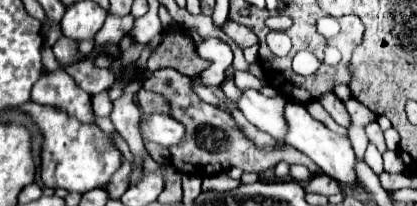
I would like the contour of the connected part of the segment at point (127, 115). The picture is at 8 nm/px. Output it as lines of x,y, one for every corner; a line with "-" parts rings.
127,87
125,91
123,91
123,95
117,99
117,101
113,101
113,113
111,113
111,123
115,125
115,129
119,131
119,135
129,143
129,147
131,147
131,153
133,155
143,155
143,159
145,159
145,163
143,163
143,169
147,169
147,171
157,171
155,167
157,167
157,163
145,153
145,147
143,147
143,141
141,141
141,133
139,133
139,127
137,127
137,123
139,123
139,119
141,119
141,111
139,111
139,107
135,105
135,101
133,101
133,95
135,95
137,91
133,91
131,87

